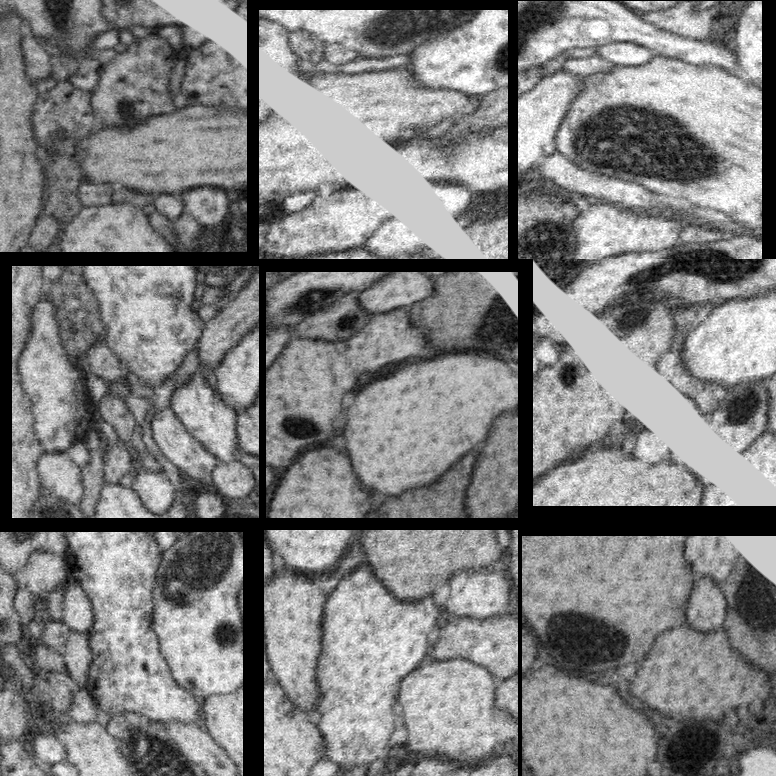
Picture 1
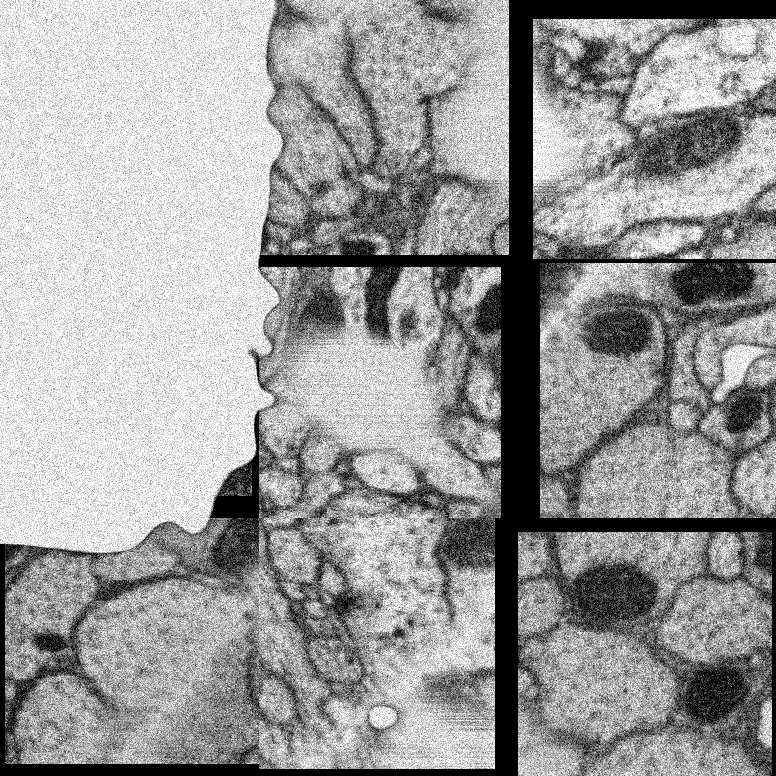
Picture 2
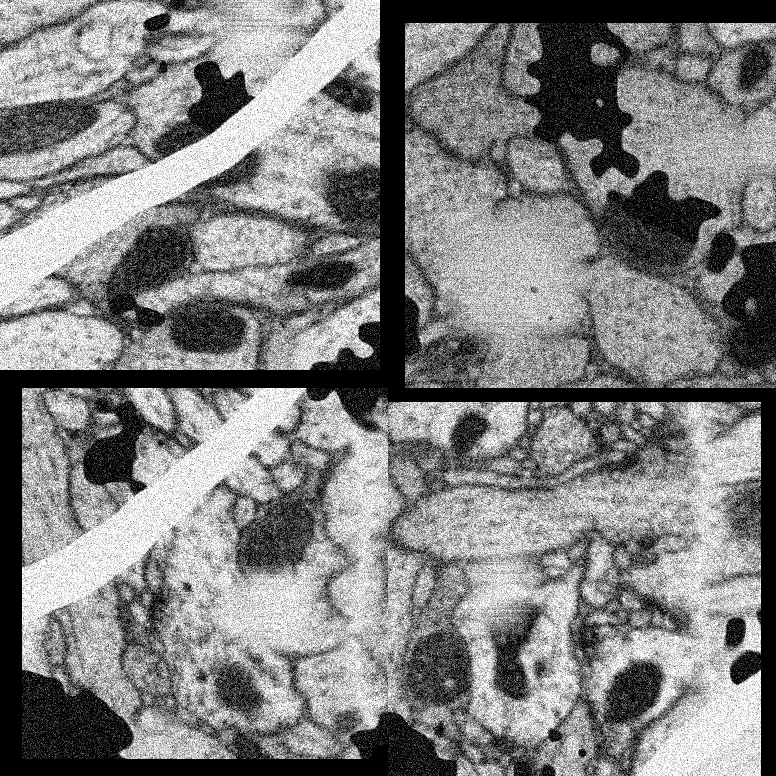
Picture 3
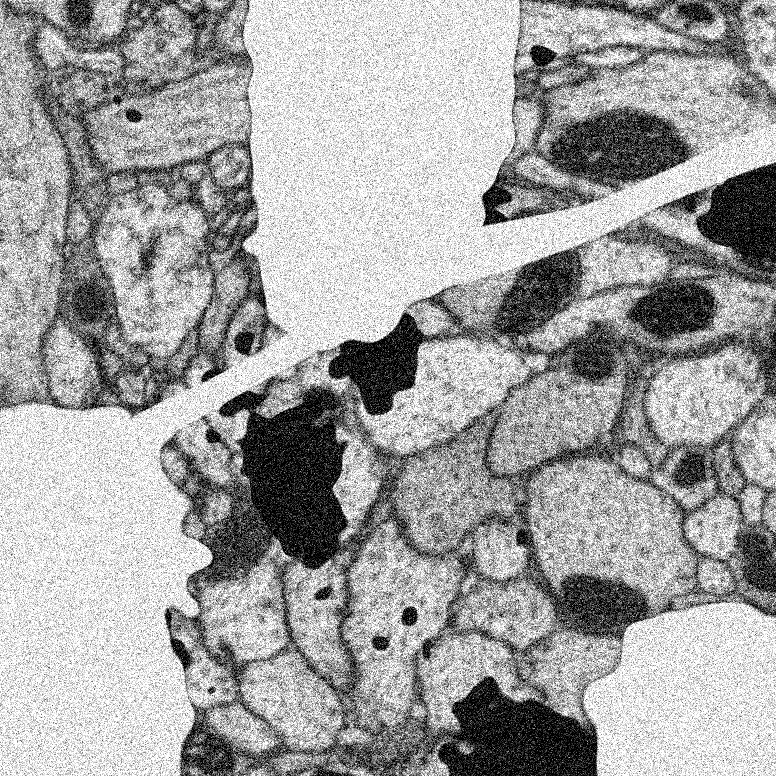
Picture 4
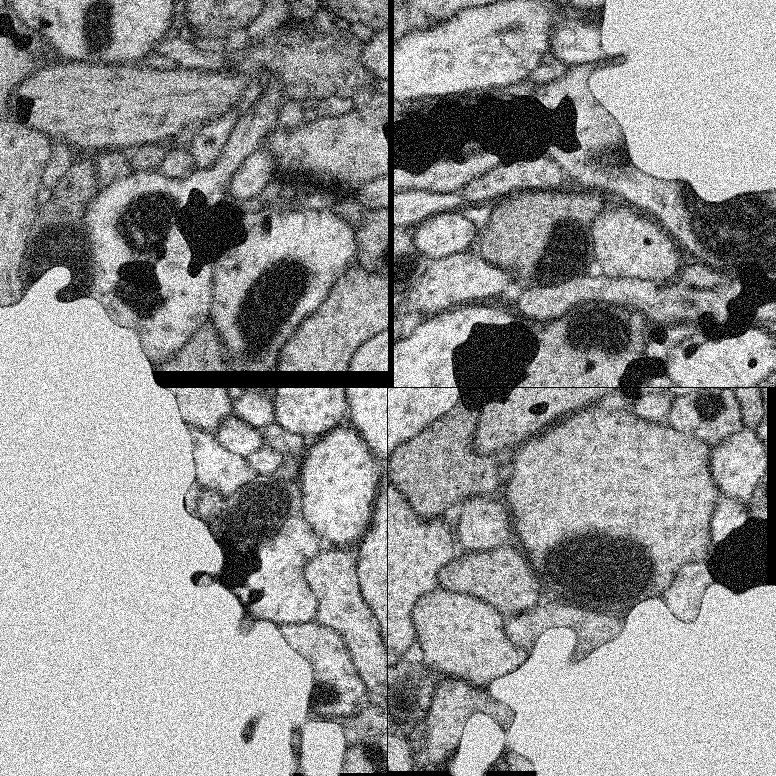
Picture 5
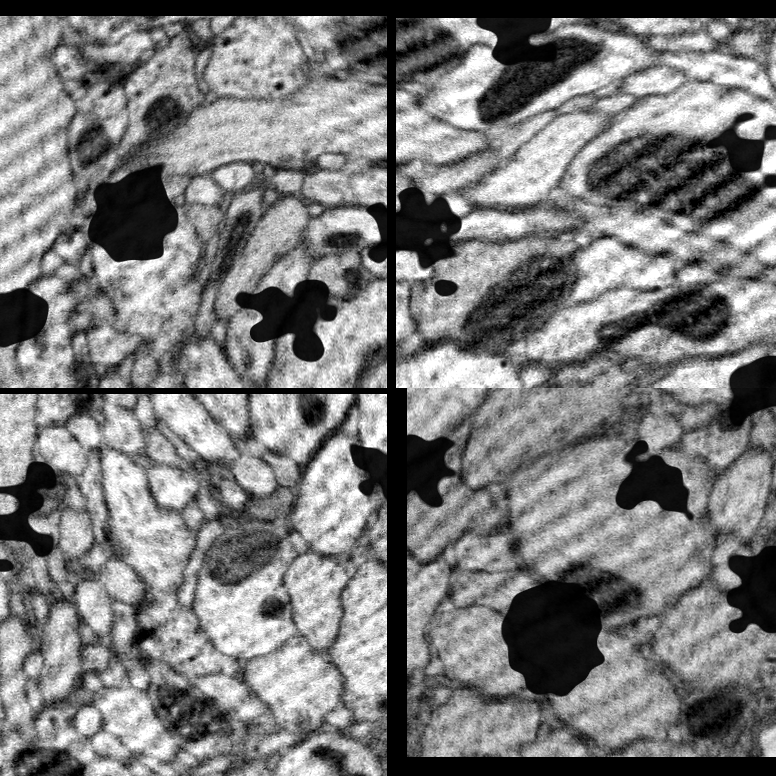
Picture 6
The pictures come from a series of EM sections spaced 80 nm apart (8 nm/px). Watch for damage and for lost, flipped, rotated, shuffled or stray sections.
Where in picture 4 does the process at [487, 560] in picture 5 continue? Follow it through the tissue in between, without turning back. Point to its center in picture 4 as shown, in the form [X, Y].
[526, 612]

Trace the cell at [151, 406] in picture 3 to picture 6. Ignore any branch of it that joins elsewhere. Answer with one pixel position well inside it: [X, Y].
[172, 486]

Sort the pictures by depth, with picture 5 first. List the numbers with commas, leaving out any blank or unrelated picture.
5, 3, 2, 4, 1, 6

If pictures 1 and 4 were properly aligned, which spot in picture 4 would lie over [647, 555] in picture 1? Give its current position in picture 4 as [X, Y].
[647, 542]

